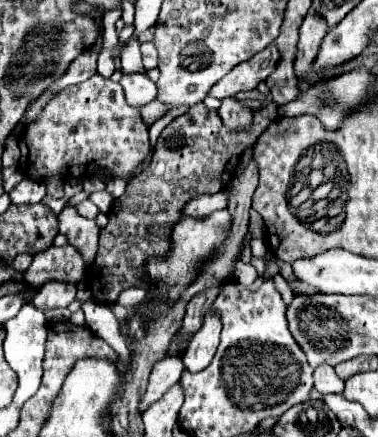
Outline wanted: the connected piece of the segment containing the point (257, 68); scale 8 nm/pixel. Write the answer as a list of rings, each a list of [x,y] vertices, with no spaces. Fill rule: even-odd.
[[[272,43],[268,49],[256,53],[252,59],[238,63],[224,79],[220,79],[220,83],[216,83],[208,91],[208,95],[216,97],[216,99],[224,99],[224,97],[232,97],[240,91],[256,89],[256,85],[274,71],[276,61],[278,61],[278,49]]]

